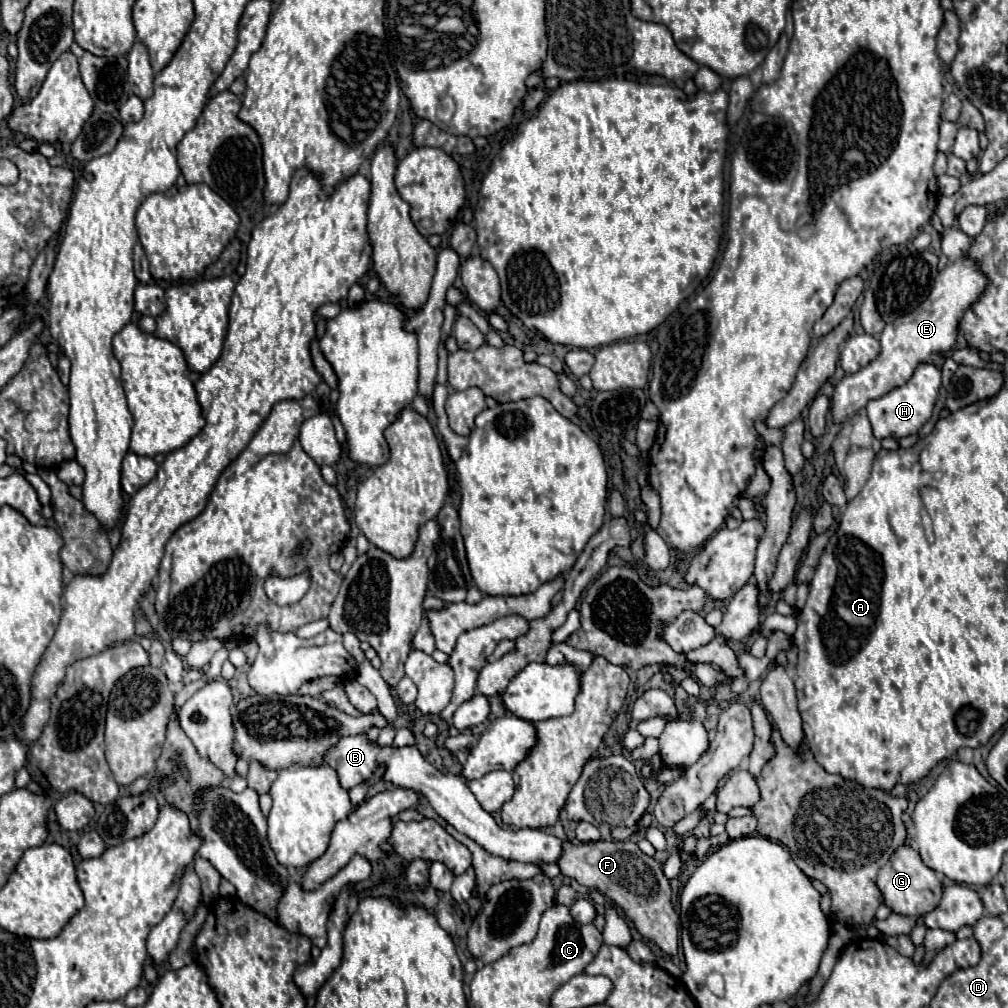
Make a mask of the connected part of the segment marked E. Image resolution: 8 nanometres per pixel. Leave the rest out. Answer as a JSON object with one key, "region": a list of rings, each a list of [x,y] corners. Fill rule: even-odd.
{"region":[[[963,257],[959,263],[949,263],[937,277],[937,283],[933,287],[933,291],[929,293],[929,297],[909,315],[903,315],[903,317],[897,317],[893,323],[887,323],[879,341],[881,341],[881,353],[875,361],[871,361],[869,365],[865,365],[863,369],[859,369],[857,373],[849,373],[845,375],[837,385],[835,385],[835,393],[833,393],[833,399],[831,399],[831,419],[833,423],[843,423],[847,419],[847,409],[849,409],[849,417],[853,417],[859,409],[863,409],[871,399],[879,399],[883,395],[887,395],[891,389],[899,387],[899,385],[905,385],[913,373],[913,369],[919,365],[919,363],[925,363],[929,361],[929,355],[931,353],[947,353],[955,339],[957,339],[957,323],[963,315],[963,311],[973,305],[977,301],[977,297],[983,293],[987,285],[987,279],[985,275],[979,271],[977,263]]]}

